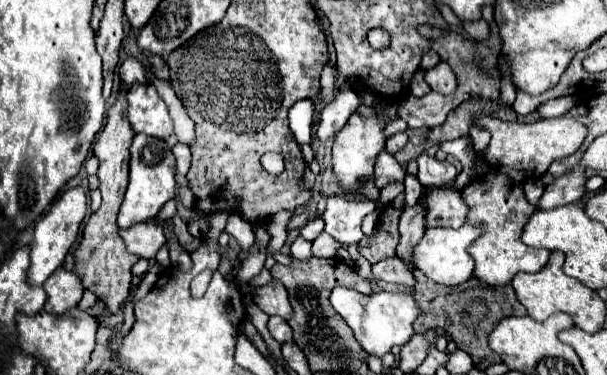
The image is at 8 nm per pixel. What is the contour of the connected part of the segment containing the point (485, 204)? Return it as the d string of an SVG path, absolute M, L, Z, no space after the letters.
M486 174L474 178L462 190L462 196L468 204L468 222L484 224L484 236L480 236L480 240L474 240L474 244L468 246L468 254L474 258L476 264L476 278L490 286L506 286L518 272L536 272L544 268L550 252L530 248L520 240L524 224L536 212L536 208L526 200L522 184L516 184L510 176L504 174Z

